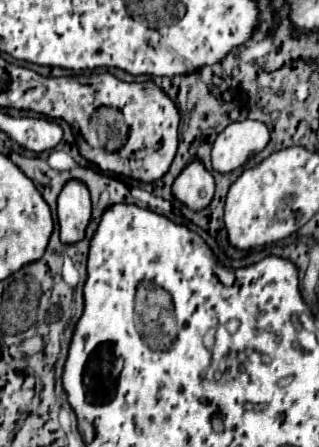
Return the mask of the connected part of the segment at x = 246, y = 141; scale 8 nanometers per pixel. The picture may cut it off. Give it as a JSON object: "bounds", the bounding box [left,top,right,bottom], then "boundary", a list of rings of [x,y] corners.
{"bounds":[212,120,268,172],"boundary":[[[258,120],[230,122],[212,146],[212,166],[218,172],[230,172],[248,162],[250,156],[262,152],[268,144],[268,128]]]}

